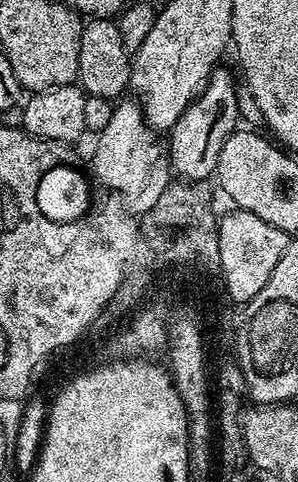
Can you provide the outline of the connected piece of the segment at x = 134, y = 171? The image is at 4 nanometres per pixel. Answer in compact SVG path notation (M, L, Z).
M121 101L110 116L110 124L98 132L96 151L92 154L91 177L109 186L114 193L120 194L125 207L133 215L141 216L154 208L163 190L170 183L170 170L160 159L158 151L152 147L154 131L142 109L141 103Z

